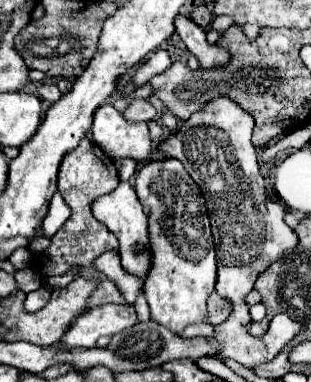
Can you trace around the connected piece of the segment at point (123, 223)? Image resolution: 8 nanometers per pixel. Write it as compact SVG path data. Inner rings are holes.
M120 182L120 186L114 192L94 200L92 214L116 234L120 242L120 258L122 258L124 270L130 272L132 276L144 278L152 266L152 248L150 248L150 234L148 234L148 218L132 186L128 182Z

